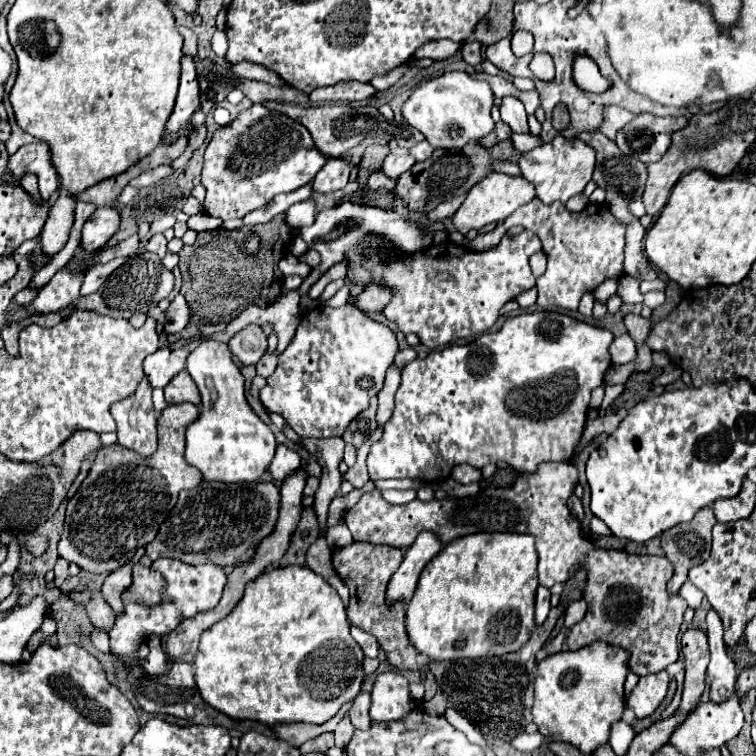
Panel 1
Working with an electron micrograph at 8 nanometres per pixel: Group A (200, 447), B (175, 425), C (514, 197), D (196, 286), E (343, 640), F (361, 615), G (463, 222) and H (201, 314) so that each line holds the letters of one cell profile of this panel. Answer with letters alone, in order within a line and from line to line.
A
B
C G
D H
E
F

